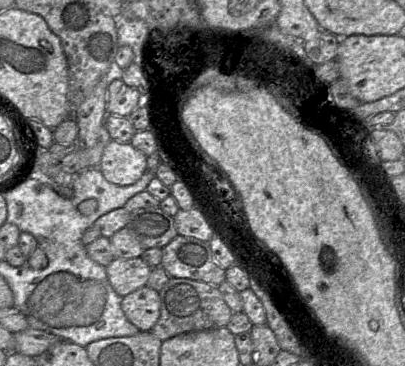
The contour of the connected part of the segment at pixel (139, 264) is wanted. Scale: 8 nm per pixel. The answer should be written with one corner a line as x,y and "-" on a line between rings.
140,257
114,260
105,267
115,292
124,297
146,286
152,268

